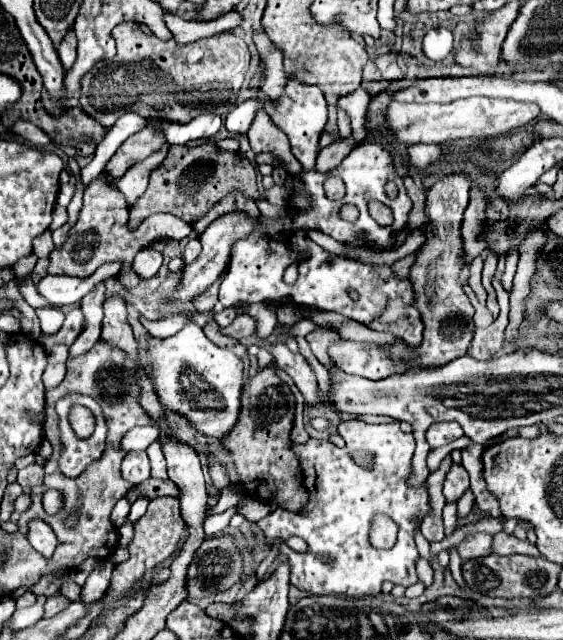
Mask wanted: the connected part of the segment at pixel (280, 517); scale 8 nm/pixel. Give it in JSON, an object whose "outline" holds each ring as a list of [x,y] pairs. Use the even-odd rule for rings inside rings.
{"outline":[[[343,420],[339,434],[345,440],[345,448],[337,448],[329,440],[309,440],[307,444],[295,444],[293,450],[299,456],[303,468],[303,486],[309,490],[309,504],[301,512],[287,512],[283,508],[273,510],[257,526],[265,532],[267,544],[281,538],[283,552],[291,562],[291,584],[299,590],[321,596],[335,594],[347,598],[379,596],[381,584],[391,580],[393,584],[411,586],[417,582],[415,562],[419,560],[417,546],[413,542],[413,518],[429,512],[429,496],[425,484],[421,488],[409,488],[405,478],[411,472],[411,456],[415,450],[413,434],[405,434],[399,422],[369,424],[363,420]],[[351,452],[371,452],[371,468],[363,468],[353,460]],[[377,514],[393,518],[399,526],[399,538],[393,550],[379,550],[369,542],[371,522]],[[291,536],[299,536],[307,542],[307,552],[295,552],[287,546]]]}

